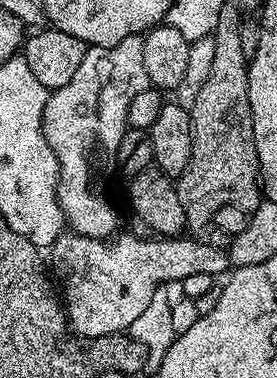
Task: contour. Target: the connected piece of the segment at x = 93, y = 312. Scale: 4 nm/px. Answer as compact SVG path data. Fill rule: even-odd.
M73 230L61 231L50 247L52 266L50 268L57 283L62 286L60 292L68 317L71 331L86 340L101 338L104 335L127 331L132 322L146 310L150 300L160 287L168 282L182 282L195 273L205 273L213 278L225 275L231 267L228 253L220 248L211 247L203 239L194 240L192 236L174 238L152 237L138 238L132 234L121 233L111 239L82 236Z

